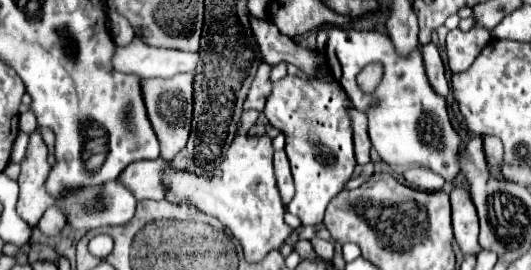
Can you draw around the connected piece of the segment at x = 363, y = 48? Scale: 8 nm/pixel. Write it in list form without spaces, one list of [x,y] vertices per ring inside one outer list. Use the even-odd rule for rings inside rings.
[[[330,28],[324,54],[330,76],[346,90],[348,98],[358,110],[366,110],[368,136],[374,150],[380,154],[382,162],[404,168],[422,166],[430,172],[440,174],[446,182],[456,180],[456,176],[460,174],[458,152],[462,140],[450,124],[446,98],[436,94],[426,78],[420,48],[412,50],[412,54],[408,56],[400,56],[394,50],[392,40],[382,32]],[[368,64],[384,66],[384,76],[376,86],[374,94],[366,94],[356,82],[356,76]],[[374,98],[380,100],[380,106],[370,108],[370,102]]]

